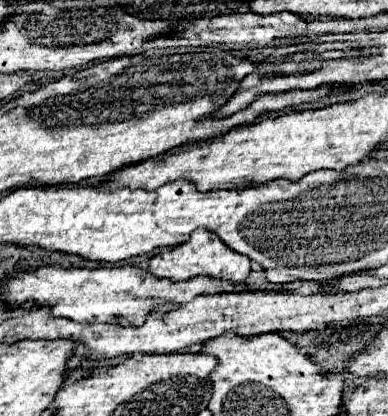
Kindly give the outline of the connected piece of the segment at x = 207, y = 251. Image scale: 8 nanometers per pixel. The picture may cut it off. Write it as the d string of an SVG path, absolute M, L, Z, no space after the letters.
M198 228L198 230L192 232L192 236L190 236L188 242L152 256L148 270L154 276L158 276L158 278L170 278L172 282L192 280L196 276L208 276L208 278L230 280L230 282L242 284L248 278L248 274L250 274L250 266L252 266L252 262L244 254L238 254L238 252L230 250L226 244L220 242L220 238L214 232Z

